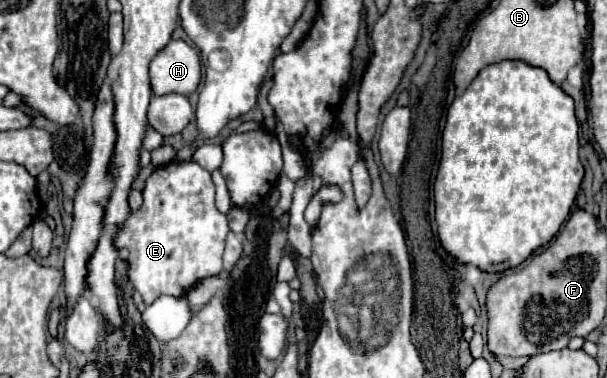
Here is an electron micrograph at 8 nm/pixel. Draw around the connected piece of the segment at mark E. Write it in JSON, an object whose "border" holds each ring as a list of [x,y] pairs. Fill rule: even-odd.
{"border":[[[169,162],[149,176],[143,190],[143,206],[125,220],[115,244],[117,248],[129,248],[129,280],[143,296],[145,304],[153,304],[161,294],[183,298],[201,278],[219,274],[227,234],[227,216],[215,206],[215,184],[211,174],[195,162]]]}

